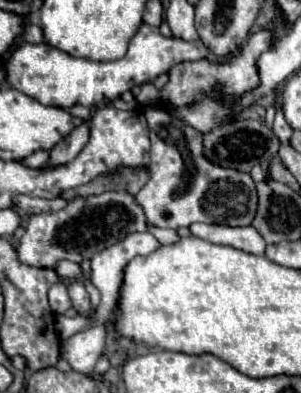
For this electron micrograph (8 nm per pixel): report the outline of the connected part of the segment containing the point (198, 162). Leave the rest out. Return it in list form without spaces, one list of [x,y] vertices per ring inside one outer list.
[[[146,108],[146,120],[152,142],[150,178],[134,198],[142,206],[148,224],[174,230],[194,222],[250,226],[258,208],[258,194],[252,176],[212,164],[204,156],[202,132],[186,126],[170,112]]]

